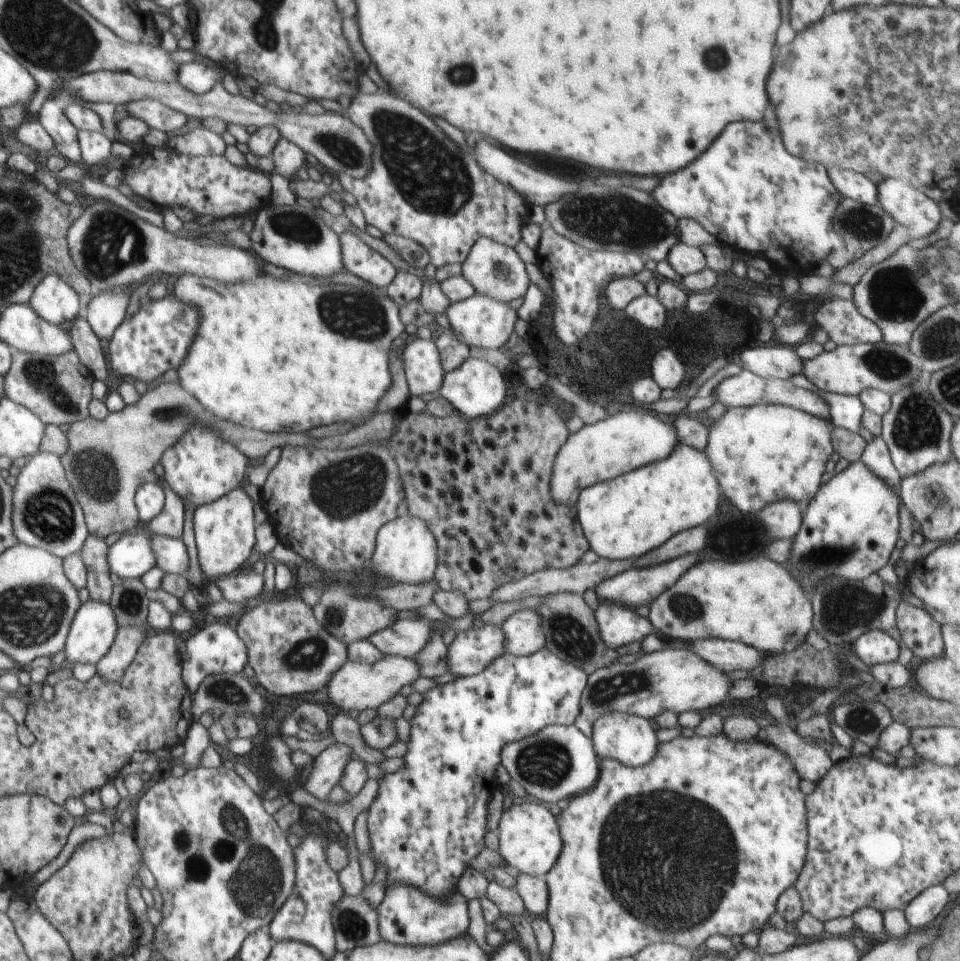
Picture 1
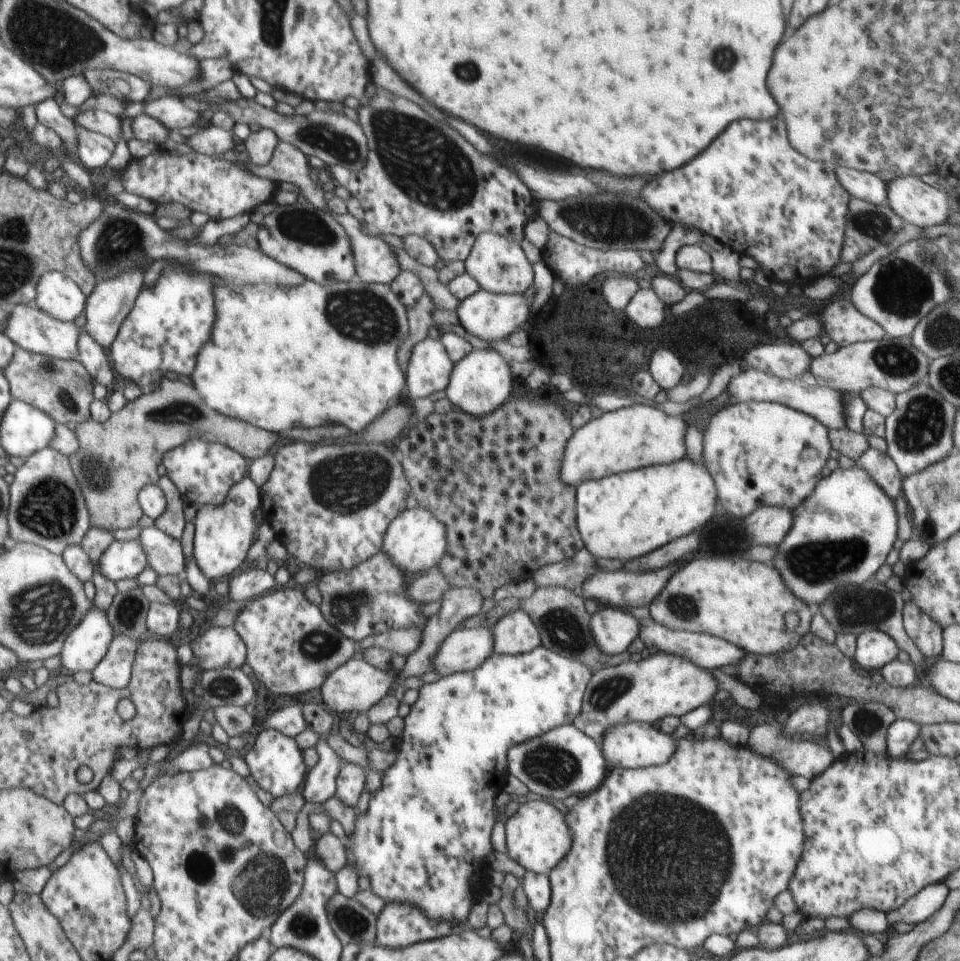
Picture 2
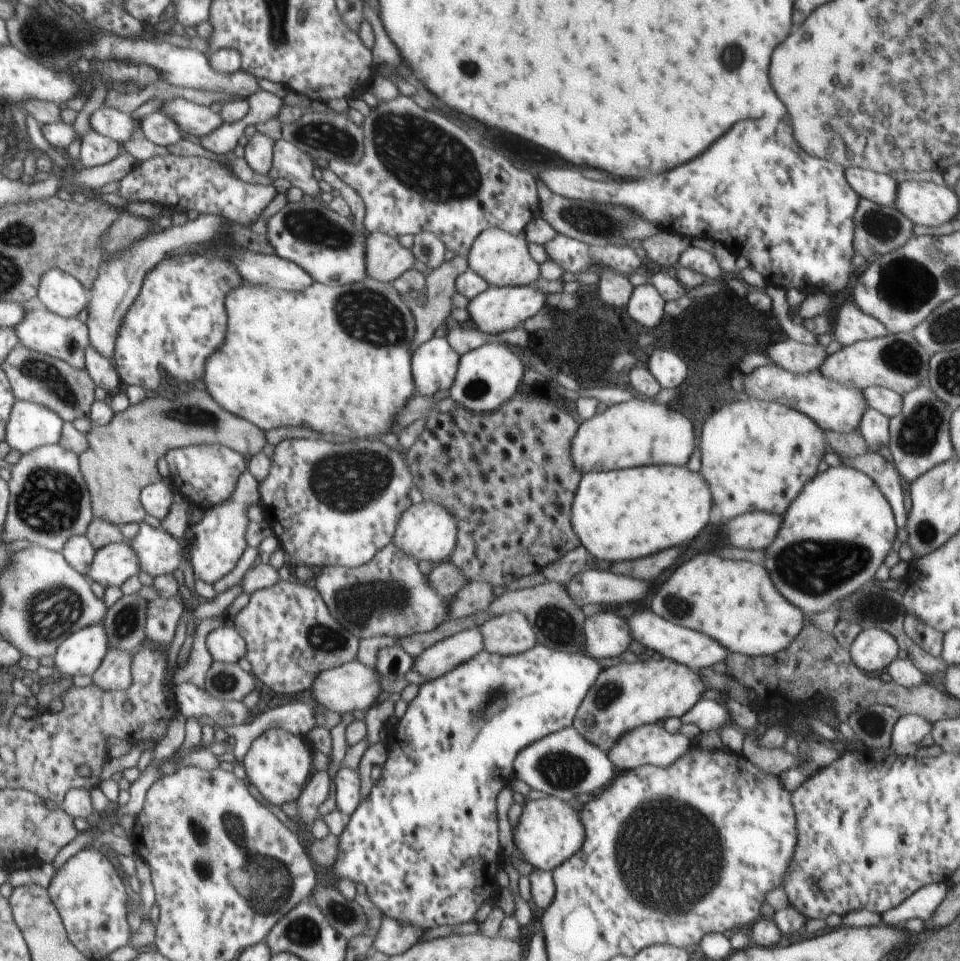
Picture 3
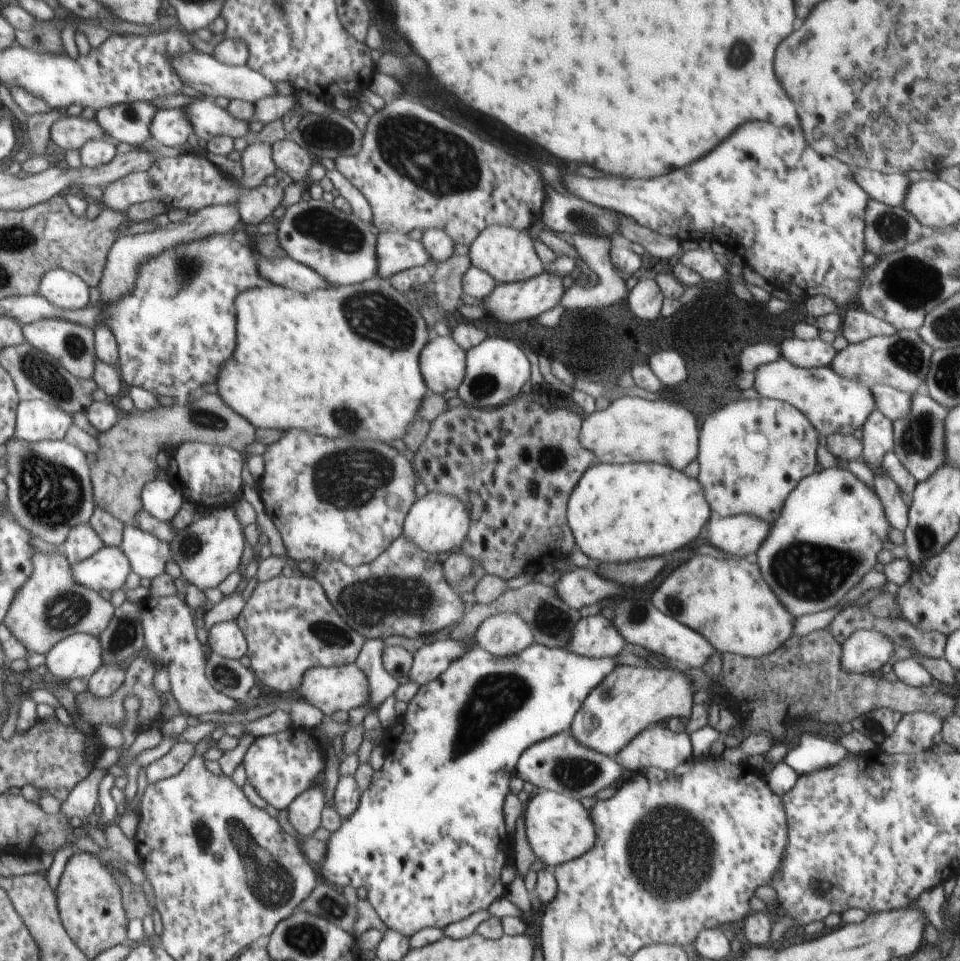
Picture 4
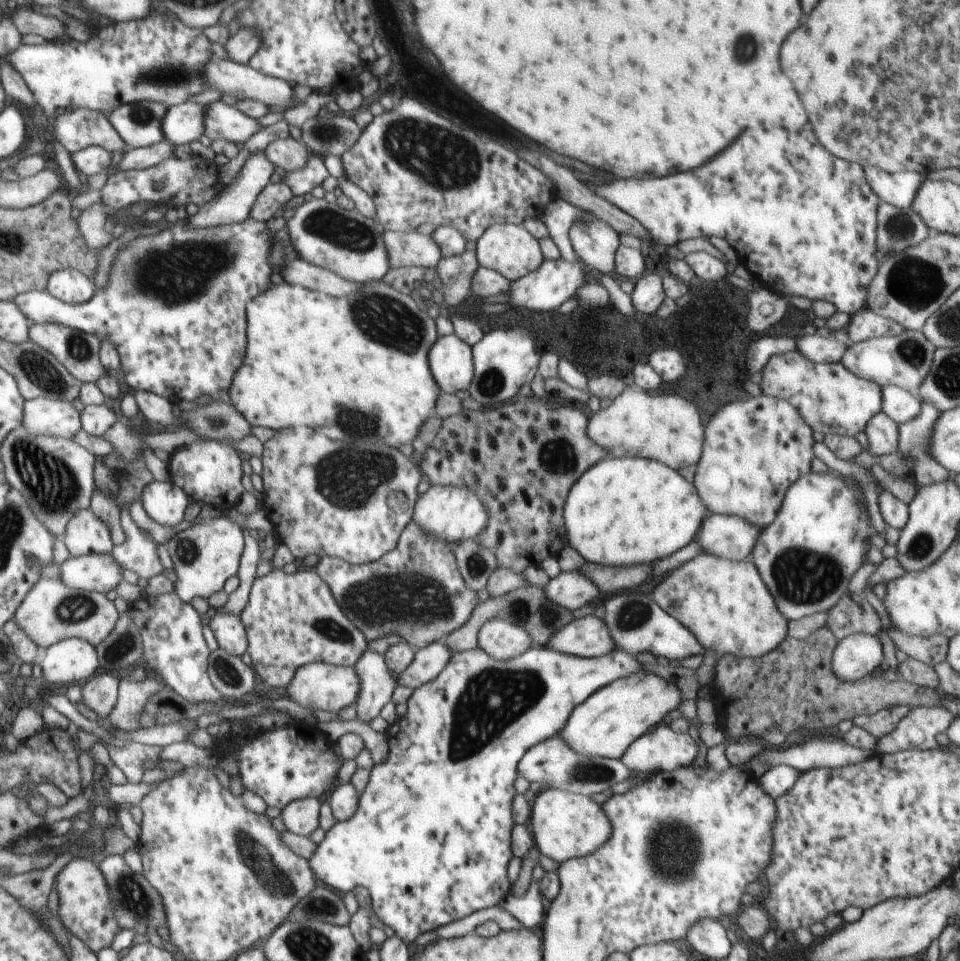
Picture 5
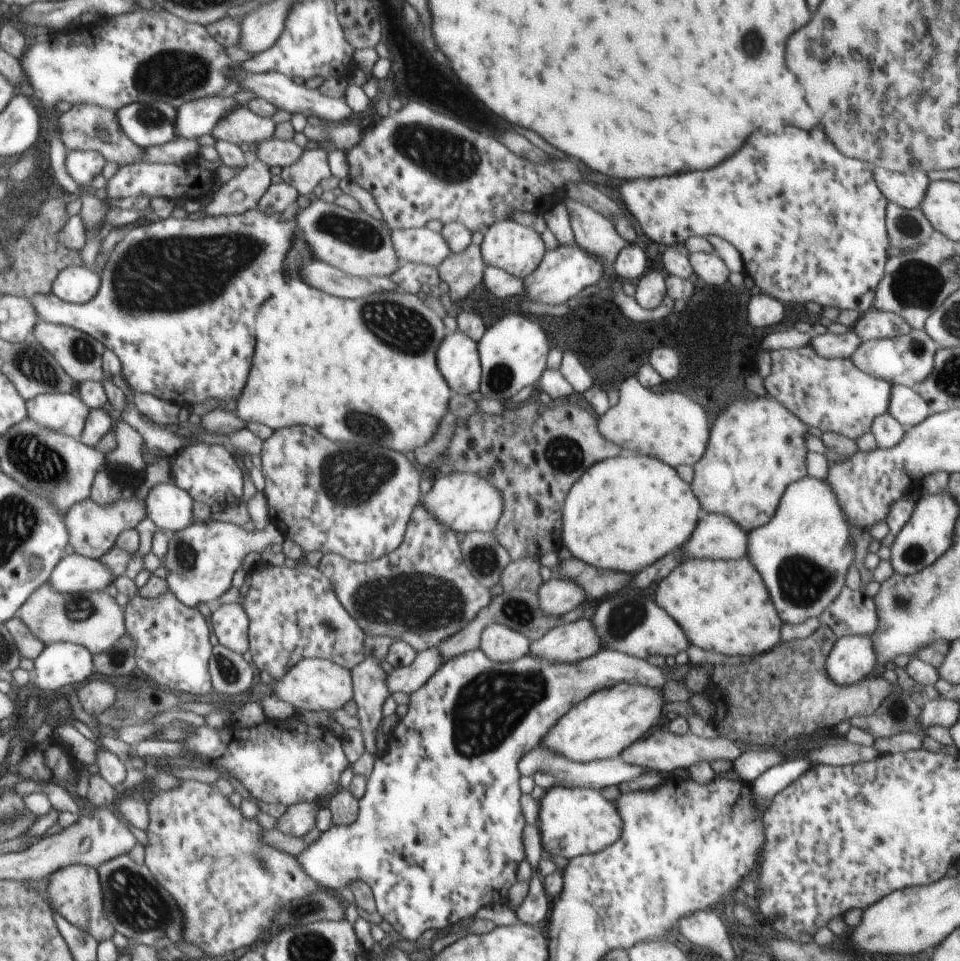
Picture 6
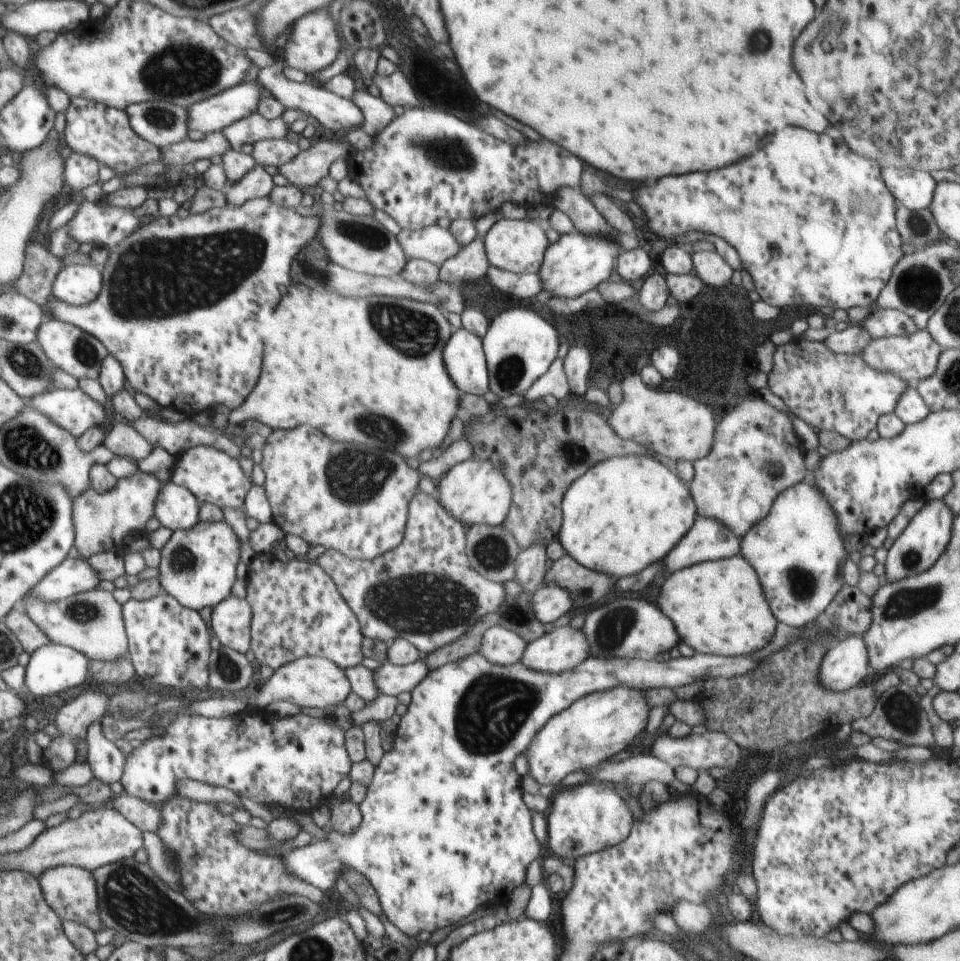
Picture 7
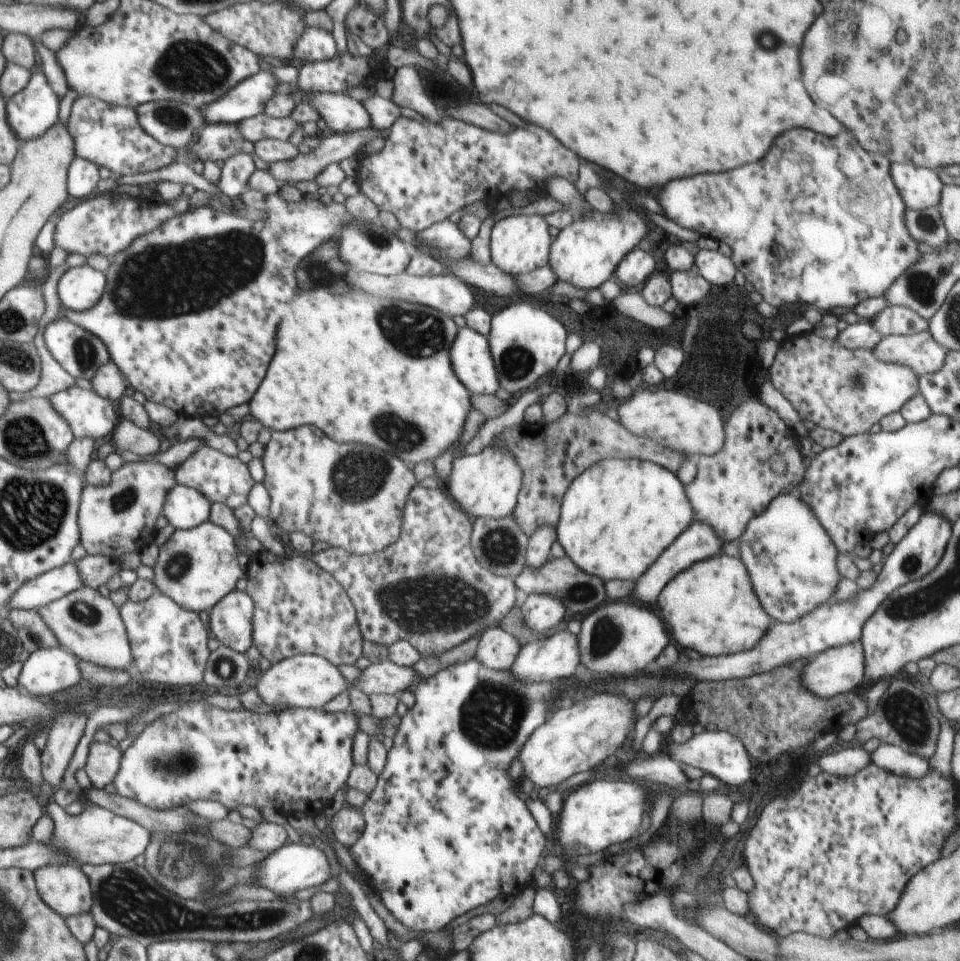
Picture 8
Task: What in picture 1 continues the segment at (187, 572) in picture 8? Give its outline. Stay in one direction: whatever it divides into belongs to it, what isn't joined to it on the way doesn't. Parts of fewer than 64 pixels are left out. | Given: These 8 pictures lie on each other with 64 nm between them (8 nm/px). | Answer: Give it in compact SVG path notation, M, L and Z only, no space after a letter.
M235 488L216 502L196 507L193 520L194 538L201 570L209 580L232 574L254 554L254 500L244 488Z

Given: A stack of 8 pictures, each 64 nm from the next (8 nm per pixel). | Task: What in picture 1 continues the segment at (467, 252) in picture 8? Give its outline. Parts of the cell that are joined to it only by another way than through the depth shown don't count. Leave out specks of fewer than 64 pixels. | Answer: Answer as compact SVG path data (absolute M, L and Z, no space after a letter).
M344 231L340 244L343 246L344 271L378 288L386 288L394 280L397 273L394 265L370 248L356 232Z

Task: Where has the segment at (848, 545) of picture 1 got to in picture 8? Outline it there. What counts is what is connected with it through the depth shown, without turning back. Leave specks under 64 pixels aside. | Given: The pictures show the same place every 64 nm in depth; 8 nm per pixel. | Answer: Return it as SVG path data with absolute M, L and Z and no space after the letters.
M791 491L774 498L766 512L748 522L738 544L754 594L774 621L792 624L835 595L841 577L837 566L840 552L798 493Z

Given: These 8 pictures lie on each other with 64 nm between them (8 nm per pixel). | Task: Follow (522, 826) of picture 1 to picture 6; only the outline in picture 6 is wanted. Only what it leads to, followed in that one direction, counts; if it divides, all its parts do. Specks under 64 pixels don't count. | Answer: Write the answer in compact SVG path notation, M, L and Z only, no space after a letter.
M555 784L548 792L538 794L540 812L538 826L542 847L553 858L566 859L601 852L615 844L622 835L623 821L615 802L602 796L600 789L569 788Z

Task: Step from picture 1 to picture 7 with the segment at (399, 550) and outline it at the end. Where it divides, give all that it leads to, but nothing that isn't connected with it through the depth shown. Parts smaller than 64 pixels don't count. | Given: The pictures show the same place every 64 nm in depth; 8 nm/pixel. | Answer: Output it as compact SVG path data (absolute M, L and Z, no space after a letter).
M467 459L452 468L436 481L436 498L438 502L468 528L476 524L500 526L508 516L512 504L512 484L502 469L494 468L493 461Z

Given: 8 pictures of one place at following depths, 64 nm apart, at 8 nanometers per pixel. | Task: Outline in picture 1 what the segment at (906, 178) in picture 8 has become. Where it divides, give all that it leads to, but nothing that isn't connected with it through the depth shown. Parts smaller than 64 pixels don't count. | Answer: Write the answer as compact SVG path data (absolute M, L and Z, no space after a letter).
M830 168L830 180L842 198L850 198L868 208L878 205L878 188L864 174L856 174L844 168Z

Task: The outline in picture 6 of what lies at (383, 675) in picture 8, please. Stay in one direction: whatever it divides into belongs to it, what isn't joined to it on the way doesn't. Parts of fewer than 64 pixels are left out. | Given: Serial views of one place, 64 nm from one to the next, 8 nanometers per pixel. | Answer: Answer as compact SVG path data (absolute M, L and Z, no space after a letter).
M436 647L417 654L408 667L394 667L386 676L386 687L390 696L397 692L410 695L422 687L442 664Z

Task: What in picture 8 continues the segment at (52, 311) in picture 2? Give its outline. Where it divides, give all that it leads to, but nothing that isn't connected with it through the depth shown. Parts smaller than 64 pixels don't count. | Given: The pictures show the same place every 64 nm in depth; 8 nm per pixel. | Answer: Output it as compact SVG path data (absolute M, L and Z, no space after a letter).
M88 263L70 267L57 284L61 304L76 312L94 307L101 300L105 289L106 276Z

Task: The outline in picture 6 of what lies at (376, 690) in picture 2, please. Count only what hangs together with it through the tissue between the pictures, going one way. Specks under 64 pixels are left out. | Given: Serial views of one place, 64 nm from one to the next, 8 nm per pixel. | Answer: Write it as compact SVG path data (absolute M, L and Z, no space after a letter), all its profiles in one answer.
M322 658L300 660L279 679L272 680L271 685L271 696L288 702L297 709L309 711L337 711L353 698L350 670Z

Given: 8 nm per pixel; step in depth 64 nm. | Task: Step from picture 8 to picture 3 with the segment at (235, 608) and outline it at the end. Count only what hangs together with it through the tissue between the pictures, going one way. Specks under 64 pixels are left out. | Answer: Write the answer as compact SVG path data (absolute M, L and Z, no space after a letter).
M220 626L206 636L206 647L216 662L236 664L246 656L246 641L233 626Z

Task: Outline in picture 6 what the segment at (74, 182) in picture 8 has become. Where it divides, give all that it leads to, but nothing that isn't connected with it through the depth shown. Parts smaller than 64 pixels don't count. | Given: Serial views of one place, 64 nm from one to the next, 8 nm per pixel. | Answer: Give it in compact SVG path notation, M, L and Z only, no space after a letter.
M70 151L66 158L66 170L79 187L91 185L105 164L106 160L93 151Z

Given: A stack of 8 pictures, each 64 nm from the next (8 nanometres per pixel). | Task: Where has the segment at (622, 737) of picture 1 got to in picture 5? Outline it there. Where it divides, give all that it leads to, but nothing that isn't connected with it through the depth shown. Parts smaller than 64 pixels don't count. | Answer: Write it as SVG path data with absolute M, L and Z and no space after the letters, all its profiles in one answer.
M660 726L652 728L646 735L640 736L630 747L624 752L620 758L621 762L630 768L633 774L640 772L658 773L673 772L684 766L691 766L699 751L699 744L695 734L673 732L668 726Z

